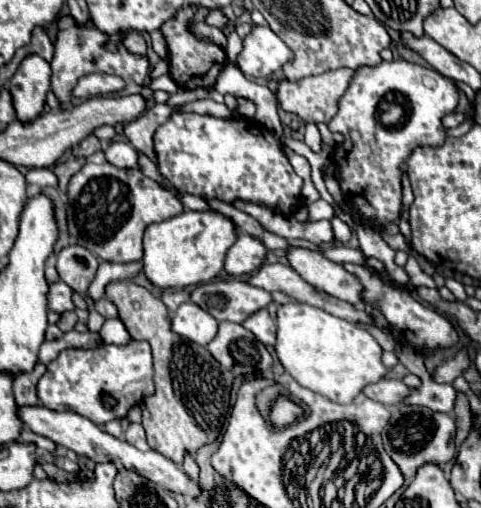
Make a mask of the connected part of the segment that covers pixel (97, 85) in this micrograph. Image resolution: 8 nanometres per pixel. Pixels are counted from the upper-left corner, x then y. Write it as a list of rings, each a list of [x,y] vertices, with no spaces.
[[[89,73],[79,79],[73,97],[89,99],[89,97],[99,97],[99,95],[109,95],[123,91],[125,81],[117,75],[107,75],[107,73]]]

